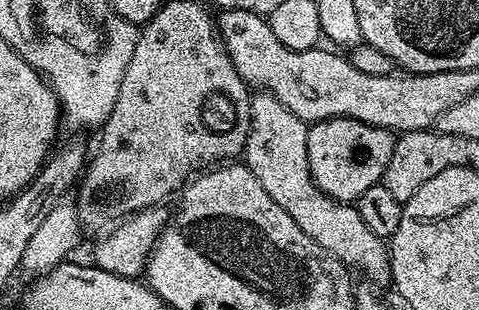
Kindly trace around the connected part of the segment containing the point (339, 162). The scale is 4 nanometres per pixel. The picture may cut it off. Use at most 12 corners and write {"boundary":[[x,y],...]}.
{"boundary":[[348,117],[307,126],[314,183],[357,204],[382,182],[395,132]]}

